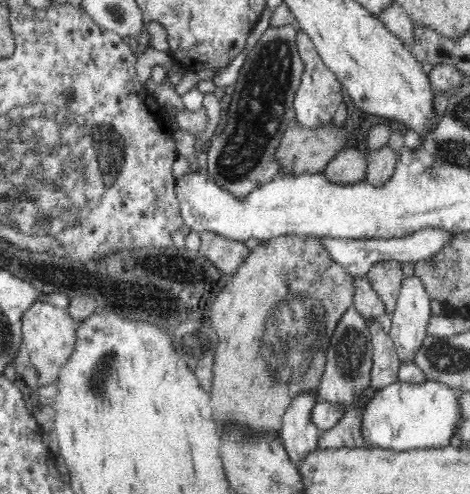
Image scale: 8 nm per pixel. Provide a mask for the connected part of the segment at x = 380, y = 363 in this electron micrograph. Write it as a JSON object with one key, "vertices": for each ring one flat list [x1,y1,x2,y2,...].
{"vertices":[[370,321,369,330,371,334,371,344,373,345,373,363,371,367,371,385,376,390,382,390,392,383,399,382,398,367,400,358,397,355,396,347,390,335,376,323]]}

